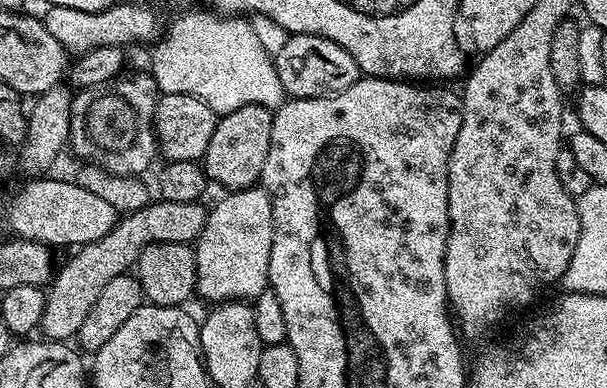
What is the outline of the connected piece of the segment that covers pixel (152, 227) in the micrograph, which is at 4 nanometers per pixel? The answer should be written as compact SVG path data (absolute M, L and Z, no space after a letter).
M154 199L138 212L122 215L117 225L103 238L90 244L82 244L65 265L56 269L55 275L45 293L45 309L39 325L44 339L69 342L76 337L79 326L83 326L91 306L95 306L99 294L119 274L134 267L141 251L159 242L193 244L201 235L207 215L206 205L201 202L167 202Z

